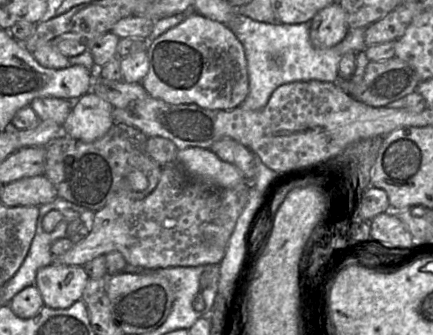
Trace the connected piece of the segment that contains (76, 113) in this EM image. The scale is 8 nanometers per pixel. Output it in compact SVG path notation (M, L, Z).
M91 90L73 103L62 125L61 135L85 143L101 138L115 122L112 116L113 108L109 102Z

